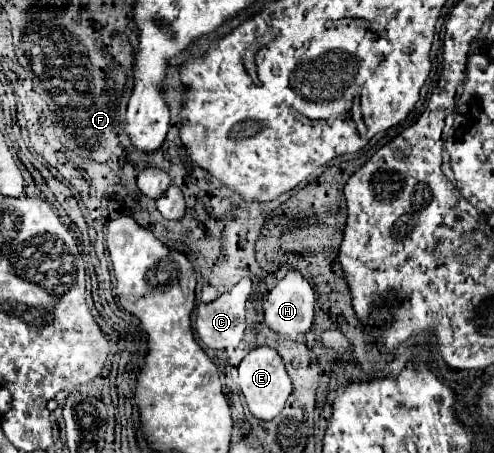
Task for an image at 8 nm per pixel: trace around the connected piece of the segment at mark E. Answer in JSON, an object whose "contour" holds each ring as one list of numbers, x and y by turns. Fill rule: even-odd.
{"contour":[[267,344,253,348,241,360,241,364,239,364,239,386,241,386,241,392,245,396,247,408,259,420,275,418,283,410,285,400,293,390,291,378,289,378,287,370,285,370,285,360,279,356,279,352,275,348,271,348]]}

